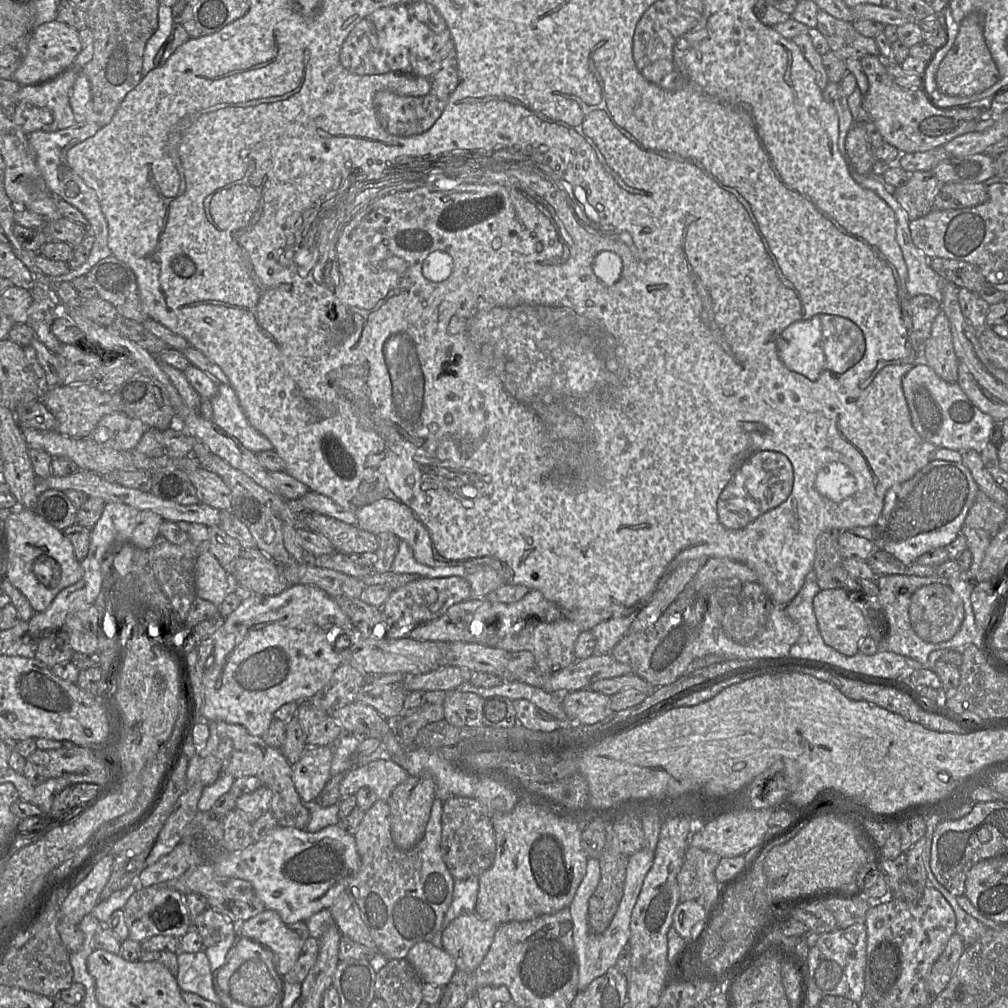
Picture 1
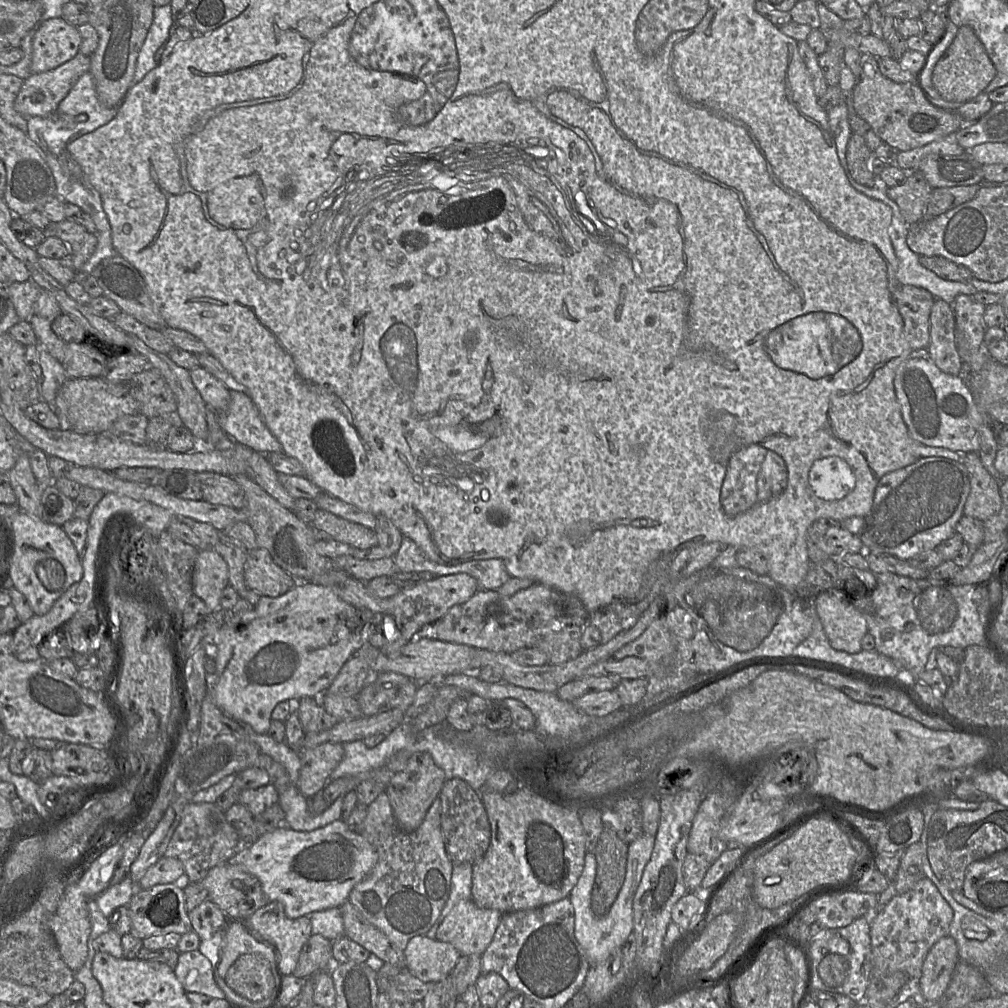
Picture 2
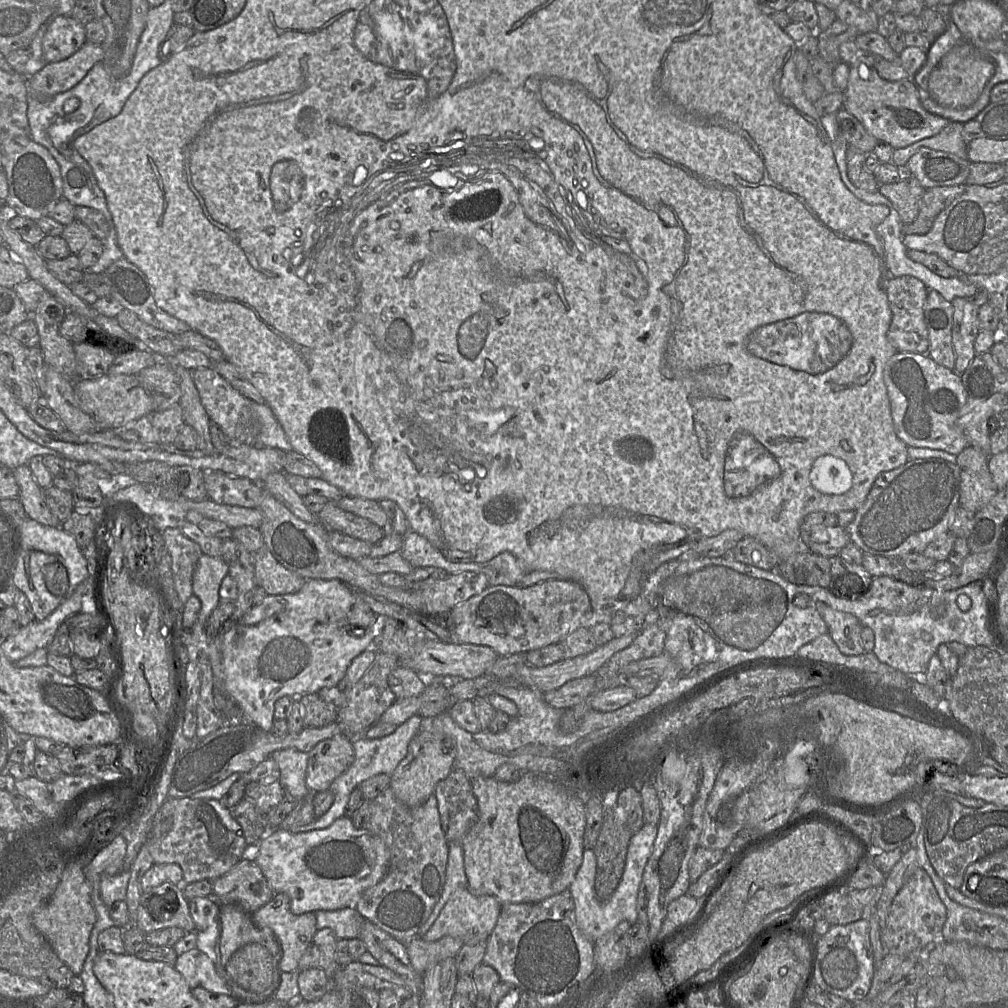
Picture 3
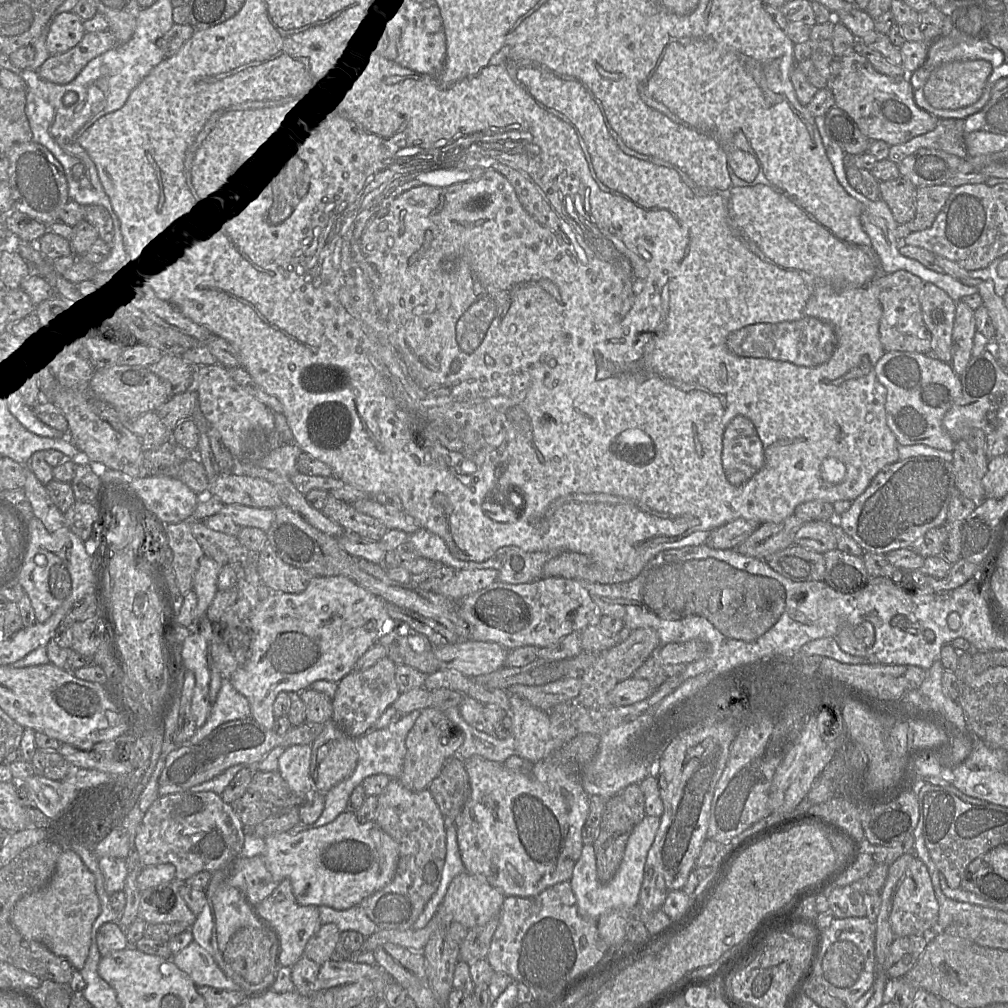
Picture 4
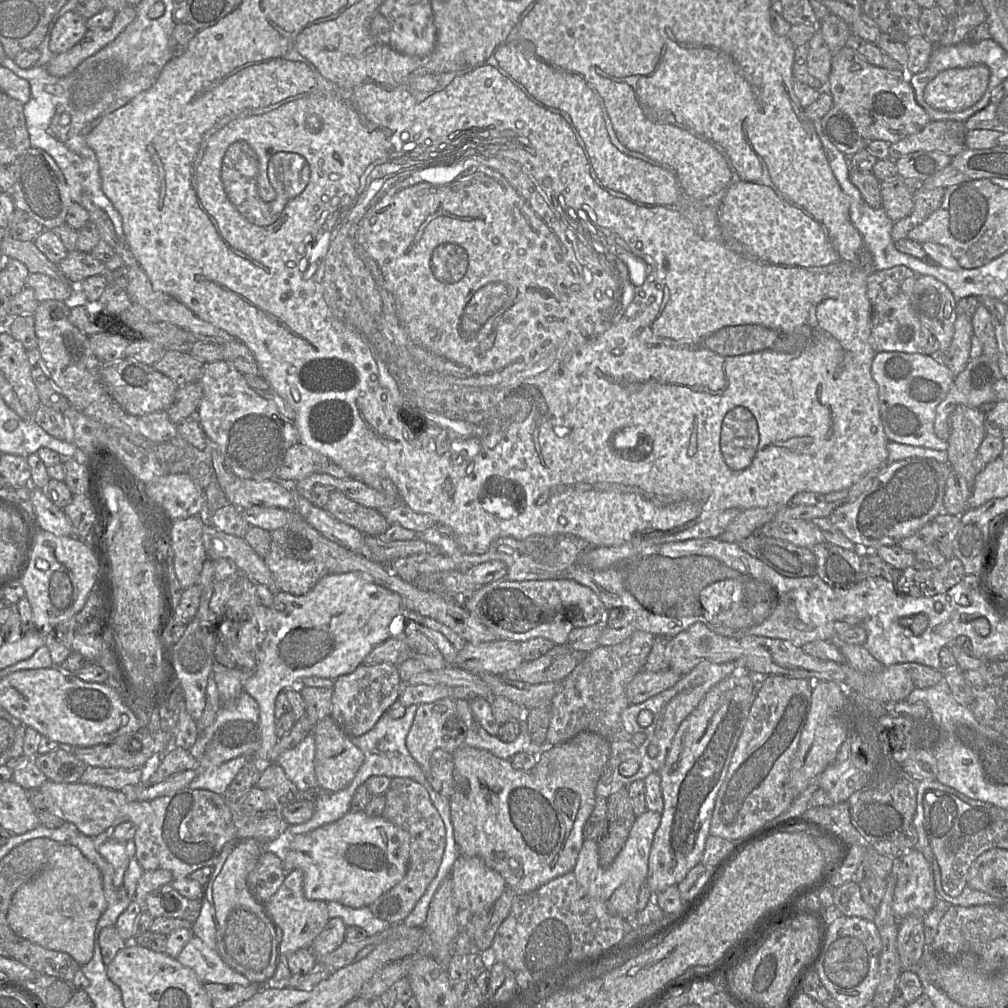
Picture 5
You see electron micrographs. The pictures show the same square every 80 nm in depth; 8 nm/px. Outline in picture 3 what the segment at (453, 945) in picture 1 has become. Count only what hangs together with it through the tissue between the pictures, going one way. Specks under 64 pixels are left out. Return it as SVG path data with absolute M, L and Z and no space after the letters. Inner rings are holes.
M467 887L458 889L450 896L439 916L422 939L426 942L435 942L445 936L450 936L467 945L487 942L496 925L501 908L502 904L493 896L474 895Z

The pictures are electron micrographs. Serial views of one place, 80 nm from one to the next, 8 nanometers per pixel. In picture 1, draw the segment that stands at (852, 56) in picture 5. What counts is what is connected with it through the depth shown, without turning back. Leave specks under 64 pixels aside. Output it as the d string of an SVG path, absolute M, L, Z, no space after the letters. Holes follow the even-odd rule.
M867 55L861 59L861 64L869 83L868 91L862 97L863 114L874 123L884 142L903 153L924 152L943 146L957 136L976 131L975 128L982 119L1005 109L941 109L934 106L923 90L904 89L896 84L888 74L886 61L881 56Z

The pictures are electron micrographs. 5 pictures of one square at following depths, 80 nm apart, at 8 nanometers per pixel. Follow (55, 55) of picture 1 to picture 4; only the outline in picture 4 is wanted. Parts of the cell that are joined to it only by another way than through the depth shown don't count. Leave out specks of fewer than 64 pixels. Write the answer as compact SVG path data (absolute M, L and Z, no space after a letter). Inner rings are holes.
M73 11L56 17L46 41L46 48L51 56L70 50L82 40L86 33L83 22Z

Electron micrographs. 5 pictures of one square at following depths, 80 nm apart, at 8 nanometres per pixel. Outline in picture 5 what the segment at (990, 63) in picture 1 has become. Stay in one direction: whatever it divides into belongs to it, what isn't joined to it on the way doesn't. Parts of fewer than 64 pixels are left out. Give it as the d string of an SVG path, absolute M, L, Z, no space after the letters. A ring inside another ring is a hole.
M984 64L947 69L926 85L923 97L934 109L946 112L963 111L982 98L989 78L990 70Z

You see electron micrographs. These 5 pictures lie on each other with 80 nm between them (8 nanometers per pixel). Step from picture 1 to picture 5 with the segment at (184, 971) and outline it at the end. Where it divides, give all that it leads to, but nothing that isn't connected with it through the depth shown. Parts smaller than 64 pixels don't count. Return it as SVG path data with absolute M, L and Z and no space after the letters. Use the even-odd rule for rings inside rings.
M192 936L176 957L183 966L191 968L202 983L239 984L248 986L251 981L231 969L216 949L208 947L200 938Z

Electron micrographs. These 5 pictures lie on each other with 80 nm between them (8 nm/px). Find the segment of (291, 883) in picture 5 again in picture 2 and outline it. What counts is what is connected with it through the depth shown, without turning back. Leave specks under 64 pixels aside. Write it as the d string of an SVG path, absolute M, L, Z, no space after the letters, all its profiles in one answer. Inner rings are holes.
M268 902L244 922L254 937L271 945L275 949L277 953L277 970L283 976L291 975L297 966L302 947L312 935L310 918L308 916L302 916L296 919L290 919L285 915L282 904Z

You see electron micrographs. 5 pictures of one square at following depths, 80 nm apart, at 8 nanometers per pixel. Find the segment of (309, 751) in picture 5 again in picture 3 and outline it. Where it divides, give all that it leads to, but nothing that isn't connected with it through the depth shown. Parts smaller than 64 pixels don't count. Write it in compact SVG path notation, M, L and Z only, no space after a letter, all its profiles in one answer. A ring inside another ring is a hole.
M288 748L276 750L270 757L279 767L279 781L285 791L285 800L300 800L310 793L306 785L308 753Z

